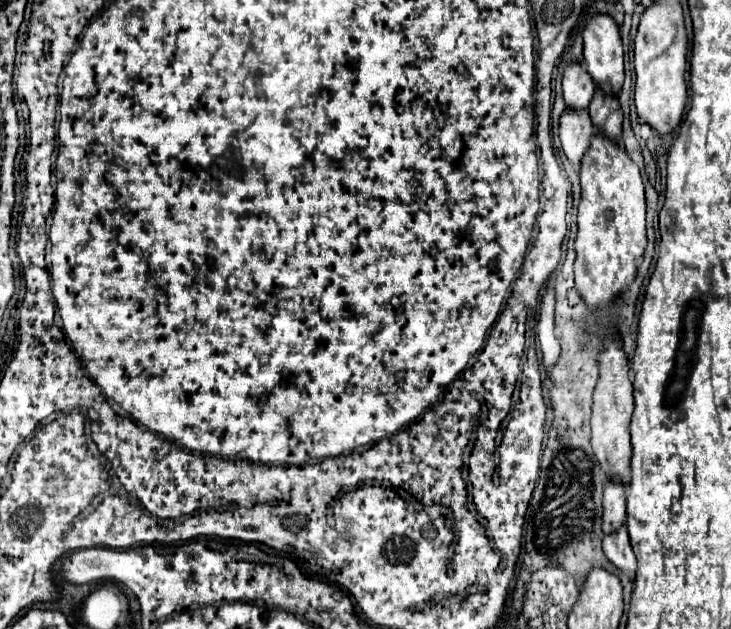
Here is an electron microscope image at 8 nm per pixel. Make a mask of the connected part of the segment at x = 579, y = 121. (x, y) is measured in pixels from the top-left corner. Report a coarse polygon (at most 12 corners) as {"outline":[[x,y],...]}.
{"outline":[[585,112],[561,116],[559,138],[571,164],[591,146],[593,124]]}

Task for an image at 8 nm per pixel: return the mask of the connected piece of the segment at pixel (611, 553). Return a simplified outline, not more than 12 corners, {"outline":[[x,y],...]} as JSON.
{"outline":[[627,528],[603,538],[603,552],[631,582],[637,560]]}

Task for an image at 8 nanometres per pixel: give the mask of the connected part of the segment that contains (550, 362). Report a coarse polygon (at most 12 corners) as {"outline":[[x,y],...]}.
{"outline":[[541,296],[537,336],[543,368],[549,372],[561,354],[553,330],[555,296]]}

